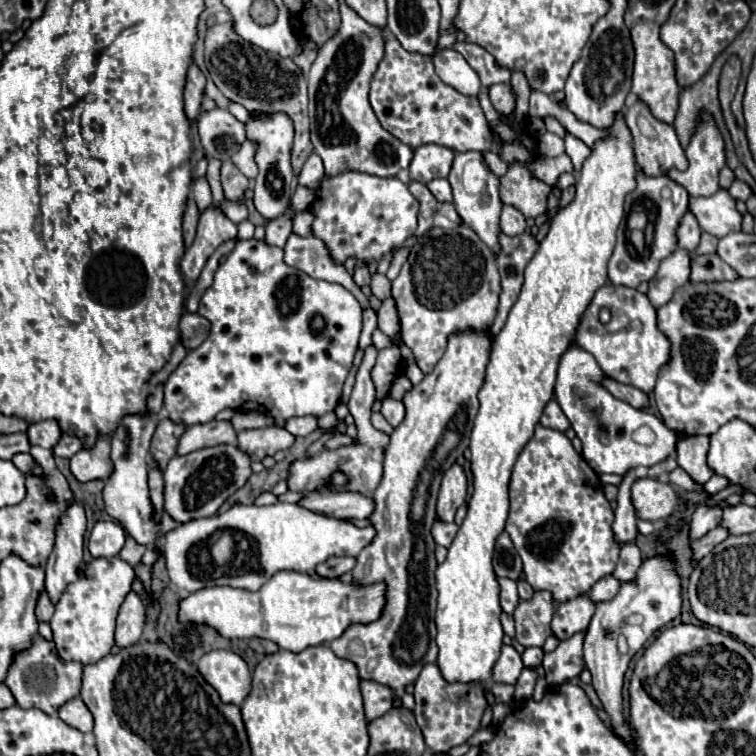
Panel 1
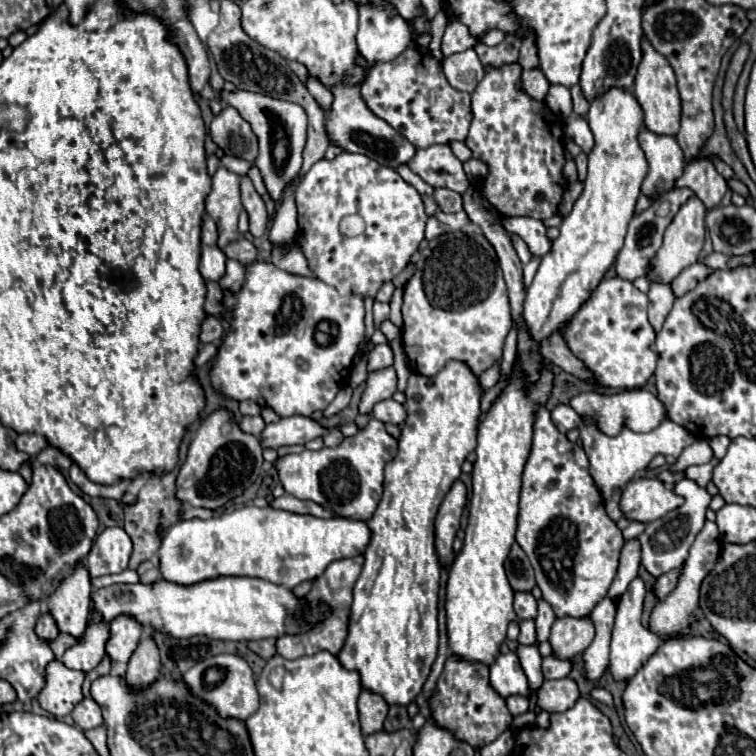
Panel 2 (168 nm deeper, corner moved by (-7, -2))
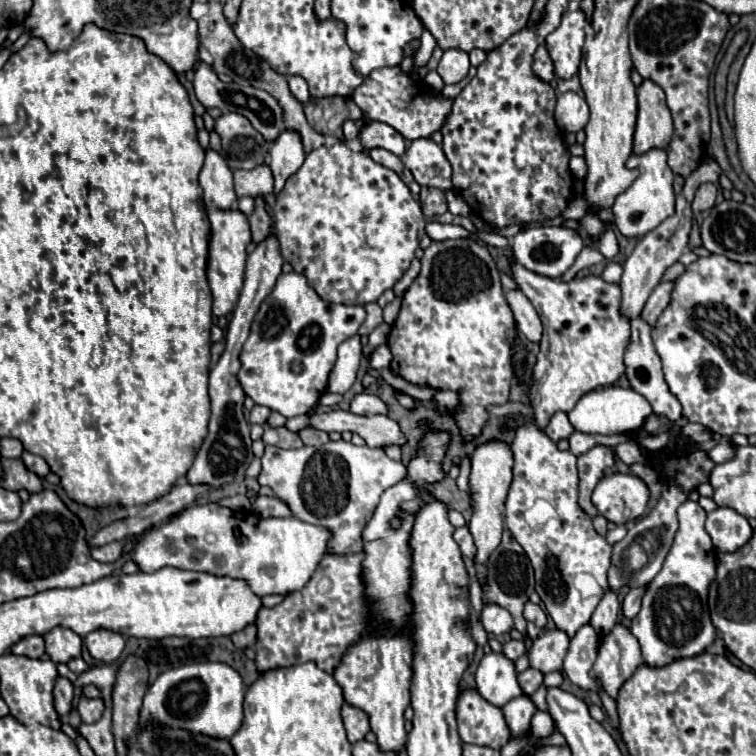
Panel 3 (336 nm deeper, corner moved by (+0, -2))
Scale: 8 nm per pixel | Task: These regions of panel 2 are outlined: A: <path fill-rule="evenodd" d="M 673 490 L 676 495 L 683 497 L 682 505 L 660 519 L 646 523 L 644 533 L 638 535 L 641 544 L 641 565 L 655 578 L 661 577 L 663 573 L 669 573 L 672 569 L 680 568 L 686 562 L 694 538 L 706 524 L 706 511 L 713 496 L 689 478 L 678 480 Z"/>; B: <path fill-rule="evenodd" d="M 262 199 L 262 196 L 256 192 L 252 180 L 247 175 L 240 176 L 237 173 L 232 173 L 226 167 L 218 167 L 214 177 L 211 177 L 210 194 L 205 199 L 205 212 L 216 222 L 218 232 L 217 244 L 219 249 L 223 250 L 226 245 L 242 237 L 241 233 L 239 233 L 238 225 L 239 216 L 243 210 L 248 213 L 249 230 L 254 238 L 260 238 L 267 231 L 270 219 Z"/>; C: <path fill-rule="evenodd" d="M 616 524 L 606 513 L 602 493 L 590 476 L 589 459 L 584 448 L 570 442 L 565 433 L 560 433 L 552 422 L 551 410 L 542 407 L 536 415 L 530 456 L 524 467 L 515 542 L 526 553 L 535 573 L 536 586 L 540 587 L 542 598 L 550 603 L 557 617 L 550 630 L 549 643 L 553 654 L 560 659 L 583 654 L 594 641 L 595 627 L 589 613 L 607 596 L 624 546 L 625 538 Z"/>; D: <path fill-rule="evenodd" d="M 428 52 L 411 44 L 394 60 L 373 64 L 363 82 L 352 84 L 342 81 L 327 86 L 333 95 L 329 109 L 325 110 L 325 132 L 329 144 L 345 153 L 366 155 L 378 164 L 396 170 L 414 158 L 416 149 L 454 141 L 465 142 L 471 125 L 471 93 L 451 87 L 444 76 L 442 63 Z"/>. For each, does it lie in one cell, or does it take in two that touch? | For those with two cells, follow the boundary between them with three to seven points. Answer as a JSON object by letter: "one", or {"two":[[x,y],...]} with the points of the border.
{"A":"one","B":{"two":[[241,176],[238,188],[243,209]]},"C":{"two":[[588,616],[565,615],[557,618]]},"D":{"two":[[363,82],[360,92],[365,104],[416,148]]}}

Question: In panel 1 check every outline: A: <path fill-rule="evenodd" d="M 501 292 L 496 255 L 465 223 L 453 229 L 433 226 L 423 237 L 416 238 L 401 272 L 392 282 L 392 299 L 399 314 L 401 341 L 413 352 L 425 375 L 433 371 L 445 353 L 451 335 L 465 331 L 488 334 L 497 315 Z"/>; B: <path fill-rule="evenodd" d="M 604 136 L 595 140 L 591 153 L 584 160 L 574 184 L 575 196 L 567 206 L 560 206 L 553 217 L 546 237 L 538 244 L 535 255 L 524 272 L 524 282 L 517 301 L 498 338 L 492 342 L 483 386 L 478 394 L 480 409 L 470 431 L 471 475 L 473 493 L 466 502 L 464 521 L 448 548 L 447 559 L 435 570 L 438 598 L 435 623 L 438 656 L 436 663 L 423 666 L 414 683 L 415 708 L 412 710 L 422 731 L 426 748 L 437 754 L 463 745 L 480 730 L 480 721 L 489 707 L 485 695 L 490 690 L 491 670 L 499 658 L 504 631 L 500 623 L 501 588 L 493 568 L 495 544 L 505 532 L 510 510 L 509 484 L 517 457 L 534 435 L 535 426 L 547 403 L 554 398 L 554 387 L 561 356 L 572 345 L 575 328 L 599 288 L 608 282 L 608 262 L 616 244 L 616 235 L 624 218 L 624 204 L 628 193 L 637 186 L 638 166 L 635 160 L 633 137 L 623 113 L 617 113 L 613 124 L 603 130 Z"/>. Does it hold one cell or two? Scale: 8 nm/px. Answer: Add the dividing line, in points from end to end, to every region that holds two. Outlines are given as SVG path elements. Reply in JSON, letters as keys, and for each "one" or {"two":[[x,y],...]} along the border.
{"A":"one","B":{"two":[[435,664],[447,680],[459,680],[461,682],[485,680],[488,683]]}}

